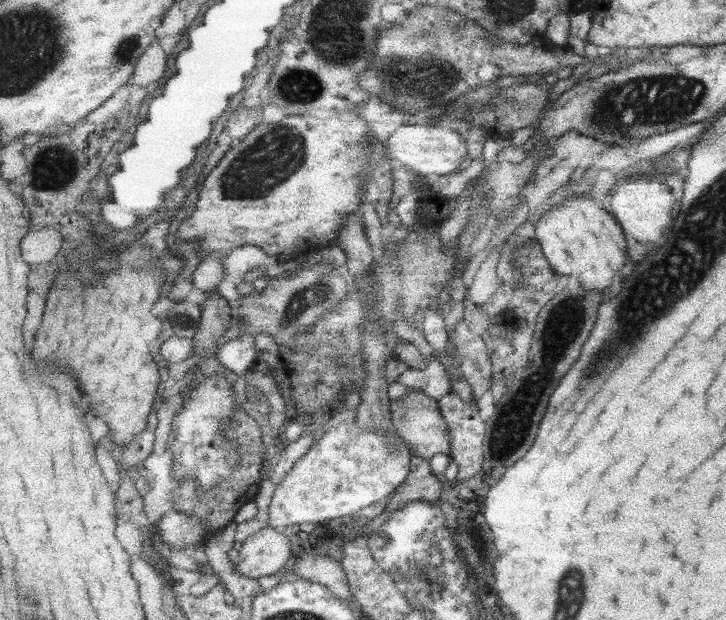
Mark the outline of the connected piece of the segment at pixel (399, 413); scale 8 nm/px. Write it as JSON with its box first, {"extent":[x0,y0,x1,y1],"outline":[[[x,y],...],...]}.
{"extent":[390,391,452,460],"outline":[[[423,391],[408,392],[402,397],[390,399],[392,418],[397,425],[394,430],[406,444],[425,460],[430,460],[436,454],[452,454],[452,442],[449,425],[440,411],[440,404]]]}

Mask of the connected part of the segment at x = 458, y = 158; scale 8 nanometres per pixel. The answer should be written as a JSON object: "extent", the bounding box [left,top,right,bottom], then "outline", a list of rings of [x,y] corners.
{"extent":[387,123,467,174],"outline":[[[447,123],[431,126],[401,126],[397,132],[391,134],[387,140],[387,150],[393,160],[401,160],[405,166],[409,166],[419,174],[451,174],[455,172],[465,156],[467,156],[467,144],[465,135],[451,130]]]}

